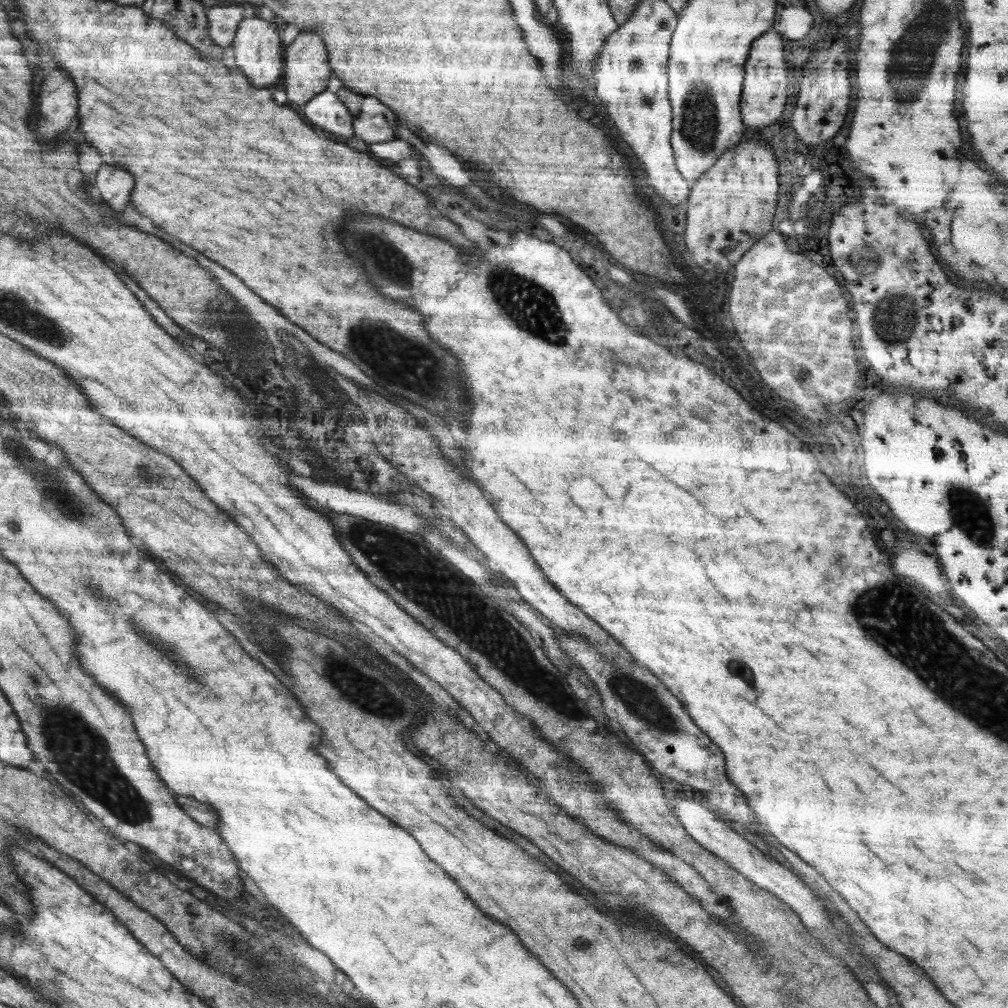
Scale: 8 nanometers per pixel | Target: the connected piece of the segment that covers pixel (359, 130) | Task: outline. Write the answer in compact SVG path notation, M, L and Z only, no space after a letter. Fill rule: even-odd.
M360 112L353 117L352 128L353 136L358 136L362 140L362 146L388 142L394 139L396 134L396 129L390 126L390 122L382 114L370 116Z

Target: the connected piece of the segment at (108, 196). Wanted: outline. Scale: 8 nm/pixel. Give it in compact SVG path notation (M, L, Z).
M100 168L94 186L100 198L116 212L122 212L130 202L130 192L134 188L134 178L124 168Z

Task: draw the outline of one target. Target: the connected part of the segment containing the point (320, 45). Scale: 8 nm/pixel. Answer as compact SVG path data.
M314 32L300 34L298 38L292 41L292 44L285 47L283 56L282 77L284 78L284 88L290 105L294 107L305 105L311 98L322 91L326 91L332 70L328 66L328 56L326 56L324 42L320 40L318 34L314 34Z

